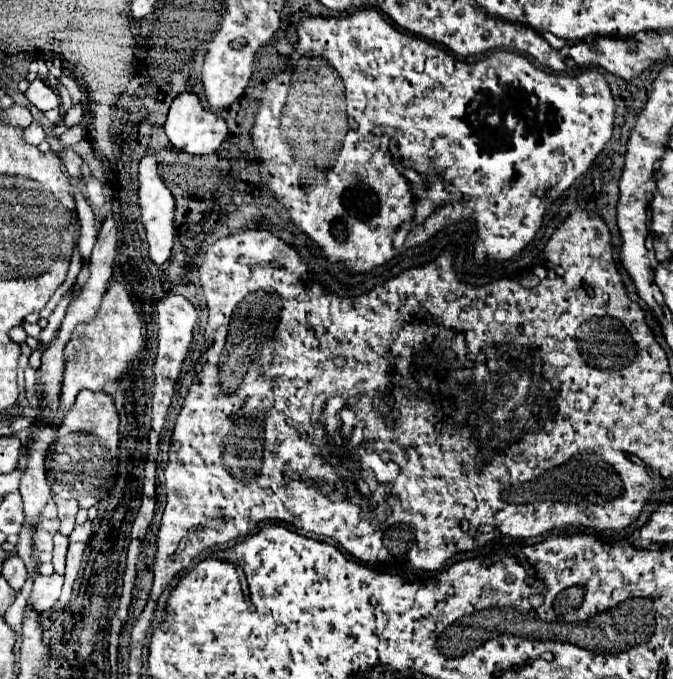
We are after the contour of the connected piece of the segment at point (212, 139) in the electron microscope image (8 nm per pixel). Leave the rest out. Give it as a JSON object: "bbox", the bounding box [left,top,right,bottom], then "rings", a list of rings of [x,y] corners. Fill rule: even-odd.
{"bbox":[164,92,228,156],"rings":[[[184,92],[178,98],[174,98],[164,130],[166,130],[166,136],[176,150],[188,152],[192,156],[214,154],[218,150],[218,146],[222,144],[222,140],[226,138],[226,134],[228,134],[226,122],[222,118],[218,118],[216,114],[204,110],[202,104],[200,104],[200,98],[192,92]]]}

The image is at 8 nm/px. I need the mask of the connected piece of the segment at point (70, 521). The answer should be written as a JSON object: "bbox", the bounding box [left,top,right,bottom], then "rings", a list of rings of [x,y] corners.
{"bbox":[54,496,78,536],"rings":[[[54,496],[56,504],[58,504],[58,520],[60,520],[60,532],[64,536],[68,536],[74,528],[74,518],[78,512],[78,502],[76,500],[64,500],[60,496]]]}

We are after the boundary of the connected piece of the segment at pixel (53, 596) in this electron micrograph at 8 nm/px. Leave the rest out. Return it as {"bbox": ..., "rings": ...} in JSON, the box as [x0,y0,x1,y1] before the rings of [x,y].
{"bbox":[26,572,64,612],"rings":[[[56,572],[50,574],[50,576],[38,576],[38,578],[34,578],[32,594],[28,596],[26,608],[28,610],[36,610],[36,612],[50,610],[56,604],[56,600],[60,598],[62,582],[64,582],[64,578],[60,574],[56,574]]]}

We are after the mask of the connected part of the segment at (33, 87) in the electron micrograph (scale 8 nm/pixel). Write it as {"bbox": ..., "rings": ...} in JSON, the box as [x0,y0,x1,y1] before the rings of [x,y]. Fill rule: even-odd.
{"bbox":[24,80,60,110],"rings":[[[32,80],[28,90],[24,92],[24,96],[28,98],[28,102],[38,108],[38,110],[52,110],[52,108],[58,108],[60,106],[60,96],[42,80]]]}

